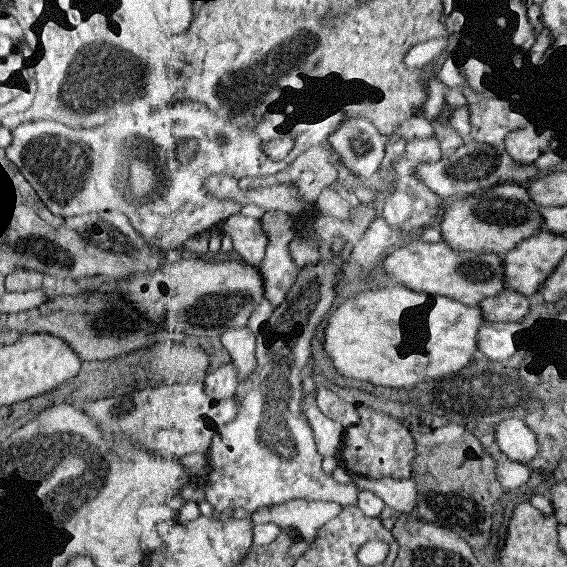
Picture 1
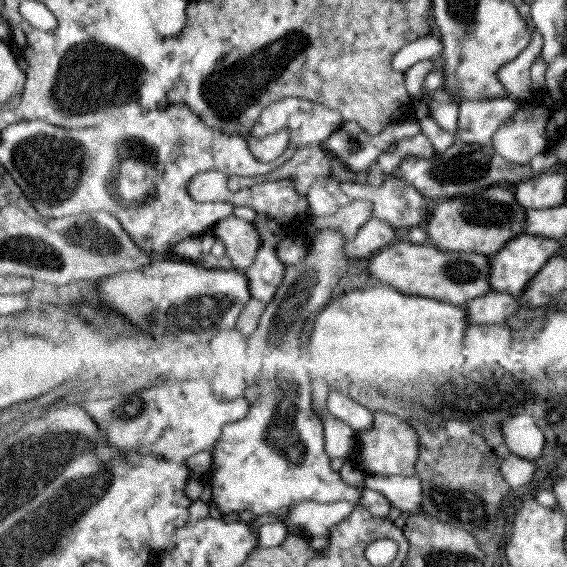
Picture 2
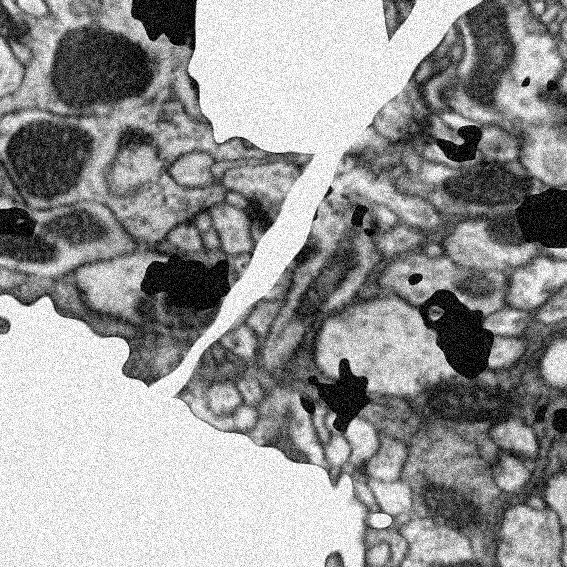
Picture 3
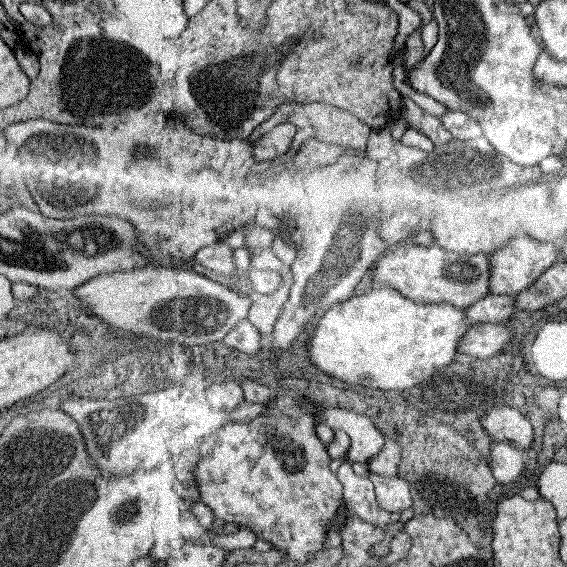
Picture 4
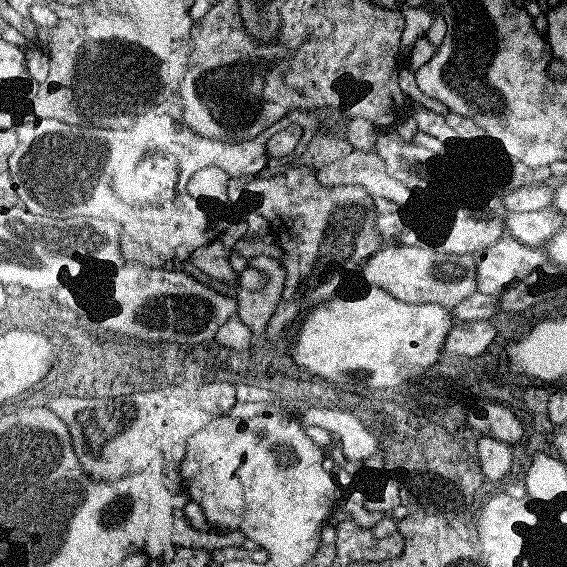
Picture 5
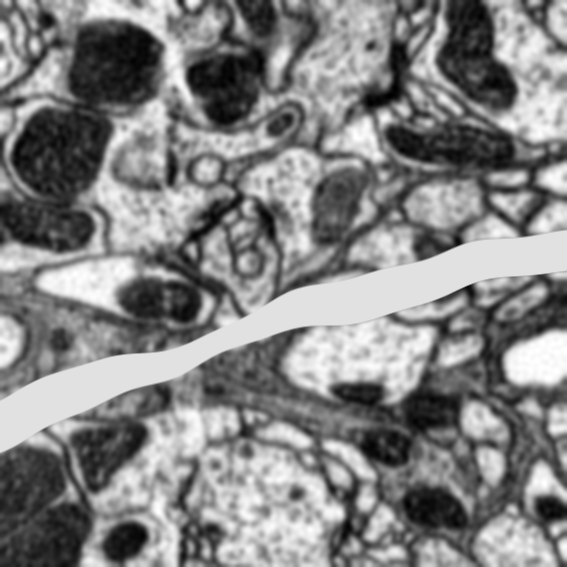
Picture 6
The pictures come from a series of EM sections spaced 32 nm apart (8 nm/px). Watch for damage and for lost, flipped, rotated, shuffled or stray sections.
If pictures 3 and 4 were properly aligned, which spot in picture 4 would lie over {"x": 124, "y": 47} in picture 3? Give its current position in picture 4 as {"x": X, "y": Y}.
{"x": 127, "y": 55}

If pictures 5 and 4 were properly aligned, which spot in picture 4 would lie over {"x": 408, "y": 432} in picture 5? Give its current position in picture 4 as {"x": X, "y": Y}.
{"x": 416, "y": 433}

